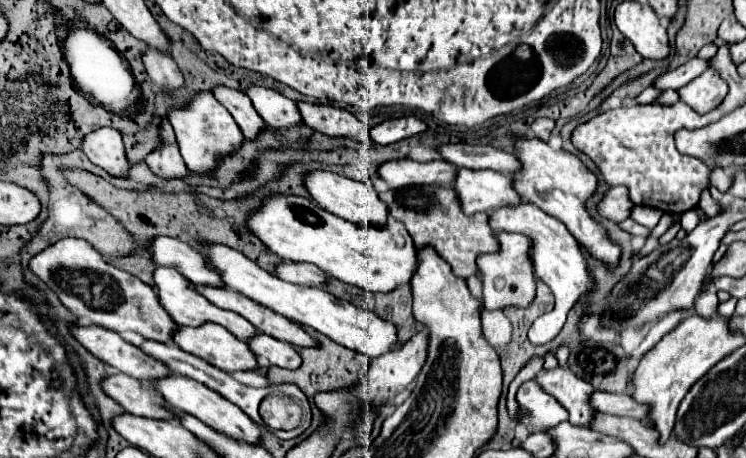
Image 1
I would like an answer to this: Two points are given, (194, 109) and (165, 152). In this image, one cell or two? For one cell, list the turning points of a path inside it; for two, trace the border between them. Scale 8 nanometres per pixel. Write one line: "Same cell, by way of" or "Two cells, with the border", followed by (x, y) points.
Two cells, with the border (167, 118), (171, 123), (172, 129), (175, 131), (181, 156), (189, 171)

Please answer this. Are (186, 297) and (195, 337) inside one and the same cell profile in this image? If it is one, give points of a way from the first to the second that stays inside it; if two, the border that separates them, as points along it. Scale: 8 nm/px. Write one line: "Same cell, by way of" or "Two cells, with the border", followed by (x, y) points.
Two cells, with the border (178, 325), (197, 327), (204, 323), (212, 322), (227, 328), (231, 334), (246, 341)

